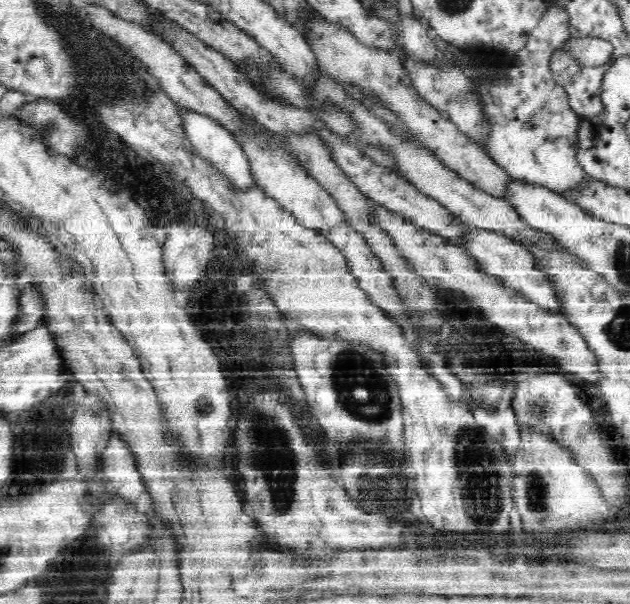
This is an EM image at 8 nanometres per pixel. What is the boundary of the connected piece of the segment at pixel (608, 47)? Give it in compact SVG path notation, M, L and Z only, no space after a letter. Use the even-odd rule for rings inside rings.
M572 37L561 42L560 52L570 56L580 67L596 67L608 62L613 54L612 44L597 37Z

